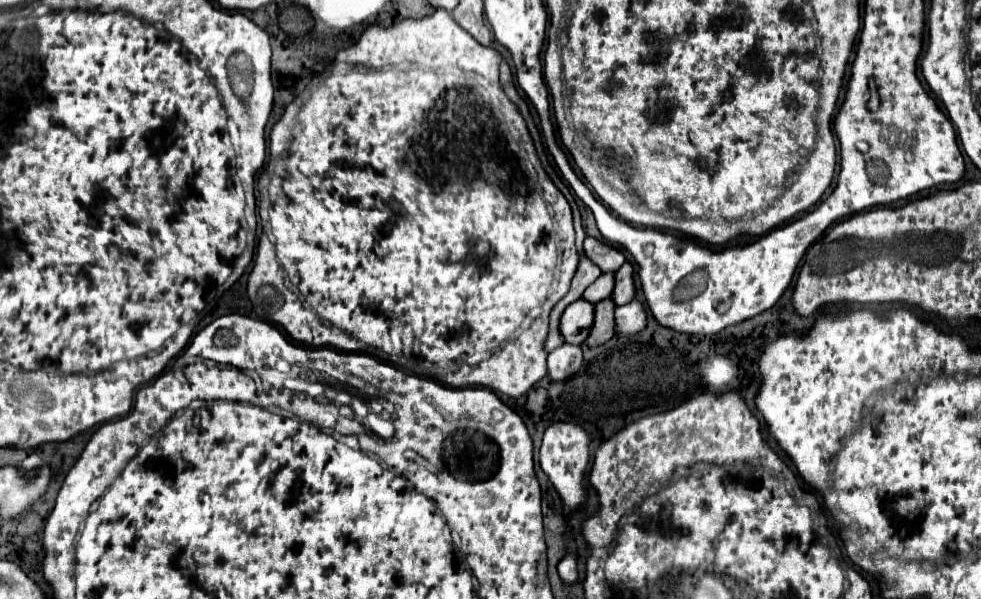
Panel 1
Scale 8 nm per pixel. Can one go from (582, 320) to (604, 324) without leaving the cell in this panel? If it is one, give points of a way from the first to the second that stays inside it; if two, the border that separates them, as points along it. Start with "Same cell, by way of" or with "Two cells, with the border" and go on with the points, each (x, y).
Two cells, with the border (584, 344), (585, 339), (588, 339), (589, 331), (592, 331), (595, 305)

